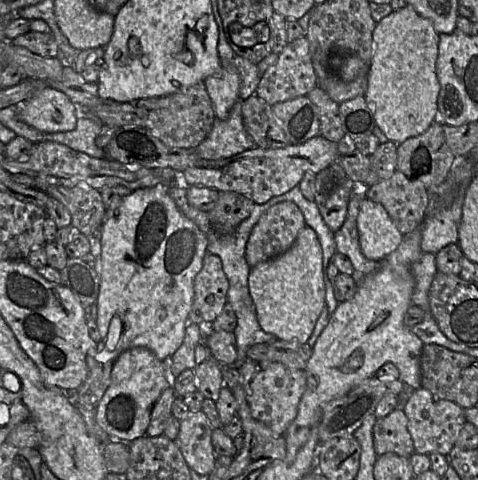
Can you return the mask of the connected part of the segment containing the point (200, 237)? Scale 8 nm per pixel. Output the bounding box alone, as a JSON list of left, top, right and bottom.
[94,184,207,362]

